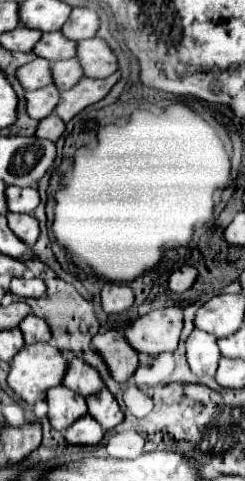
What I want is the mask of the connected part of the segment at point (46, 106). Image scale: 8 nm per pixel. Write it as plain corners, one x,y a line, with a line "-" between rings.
47,85
47,87
41,87
37,91
29,91
25,95
25,99
27,99
27,113
33,119
41,121
55,111
55,107
61,99
61,91
55,85

